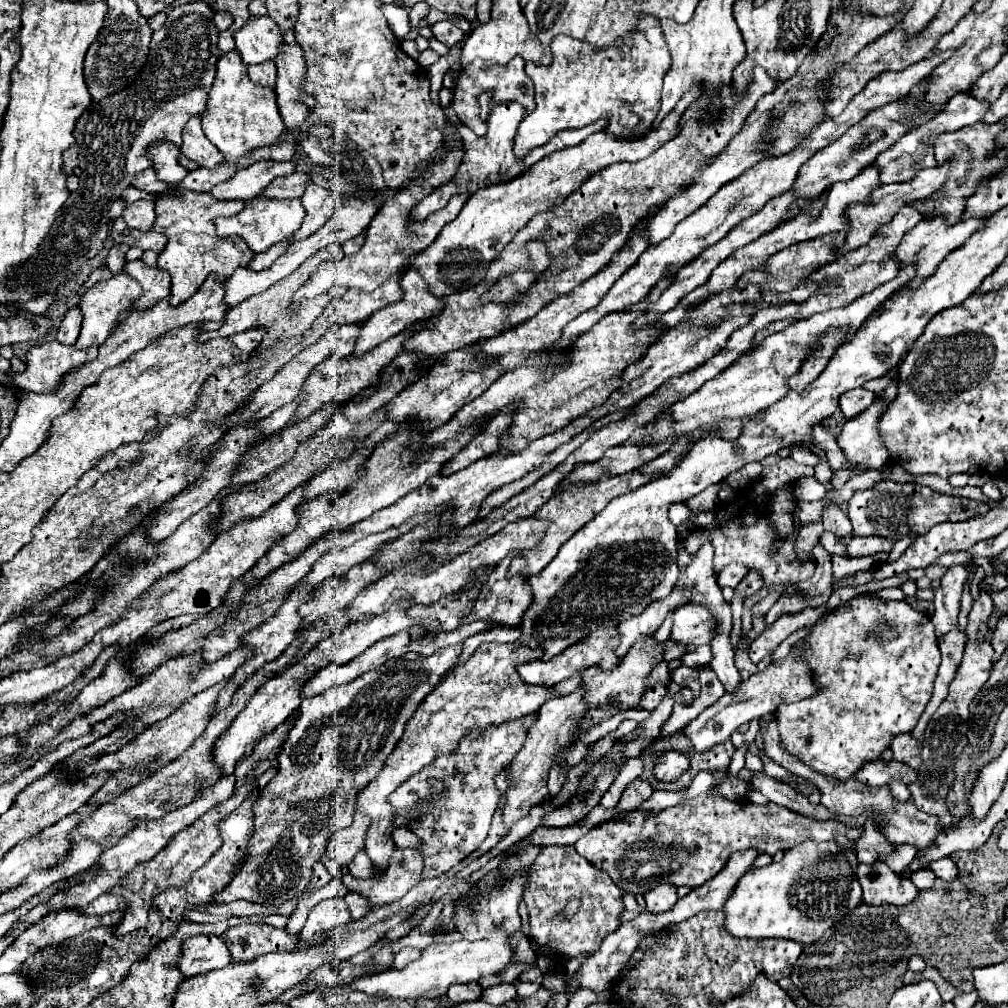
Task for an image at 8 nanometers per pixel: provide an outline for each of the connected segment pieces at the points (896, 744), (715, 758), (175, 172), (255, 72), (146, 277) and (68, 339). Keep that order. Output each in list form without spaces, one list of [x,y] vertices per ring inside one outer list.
[[[904,733],[904,735],[894,737],[894,741],[890,743],[890,749],[892,749],[896,761],[902,761],[902,763],[910,765],[912,769],[918,769],[918,765],[920,765],[920,749],[922,749],[922,745],[916,743],[916,741],[912,739],[910,733],[908,733],[908,735]]]
[[[724,741],[722,745],[716,745],[714,749],[706,751],[706,753],[696,753],[692,747],[690,747],[690,759],[692,759],[692,767],[690,767],[690,773],[682,775],[678,789],[686,789],[692,779],[698,775],[698,771],[706,771],[706,773],[728,773],[728,765],[730,765],[730,759],[732,759],[732,753],[734,753],[734,745],[732,741]]]
[[[158,143],[156,147],[148,149],[148,157],[154,161],[154,169],[160,181],[172,185],[186,177],[186,169],[178,163],[180,149],[170,143]]]
[[[264,61],[264,63],[258,63],[258,65],[250,65],[248,73],[250,73],[250,79],[254,83],[274,89],[274,85],[276,85],[276,63],[274,61]]]
[[[130,261],[126,263],[126,271],[140,281],[142,295],[134,301],[134,309],[148,309],[150,305],[156,305],[162,297],[170,295],[170,275],[164,269],[148,267],[144,261]]]
[[[74,305],[72,309],[66,311],[66,315],[62,317],[60,325],[58,325],[58,333],[56,333],[56,339],[62,341],[64,345],[74,345],[76,343],[76,337],[80,333],[80,327],[82,327],[82,313],[78,309],[78,305]]]

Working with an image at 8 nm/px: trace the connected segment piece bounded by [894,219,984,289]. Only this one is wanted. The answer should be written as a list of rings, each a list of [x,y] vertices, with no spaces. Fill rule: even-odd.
[[[934,219],[934,221],[920,221],[918,225],[914,225],[902,239],[902,245],[898,245],[896,249],[896,259],[900,261],[902,267],[906,265],[914,265],[916,269],[916,275],[906,283],[906,287],[910,289],[916,289],[918,285],[922,285],[922,281],[930,275],[936,273],[938,265],[942,263],[942,259],[954,251],[958,245],[962,245],[962,241],[966,241],[966,237],[970,237],[970,233],[978,231],[980,227],[984,225],[984,221],[960,221],[956,225],[946,225],[942,223],[940,219]]]

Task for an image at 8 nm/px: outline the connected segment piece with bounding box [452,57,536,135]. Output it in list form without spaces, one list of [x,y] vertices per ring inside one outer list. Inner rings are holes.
[[[514,57],[508,65],[498,65],[496,61],[472,61],[456,79],[456,85],[452,87],[452,109],[456,111],[458,119],[468,125],[476,135],[484,135],[484,119],[476,115],[476,95],[482,91],[494,91],[494,103],[506,103],[516,101],[522,103],[528,113],[534,109],[534,85],[530,77],[524,73],[524,59]]]

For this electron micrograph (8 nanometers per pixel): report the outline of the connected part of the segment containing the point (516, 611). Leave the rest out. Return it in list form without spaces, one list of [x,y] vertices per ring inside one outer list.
[[[514,549],[514,551],[510,551],[510,553],[496,565],[496,569],[492,571],[488,583],[482,587],[482,595],[478,597],[474,611],[472,611],[472,613],[468,615],[468,619],[464,619],[464,621],[496,619],[498,623],[508,625],[508,627],[516,627],[516,625],[522,623],[522,617],[524,617],[528,605],[532,603],[532,589],[530,589],[530,585],[528,585],[530,575],[508,575],[508,569],[510,569],[512,559],[514,559],[514,557],[520,557],[522,553],[524,553],[524,549]]]

